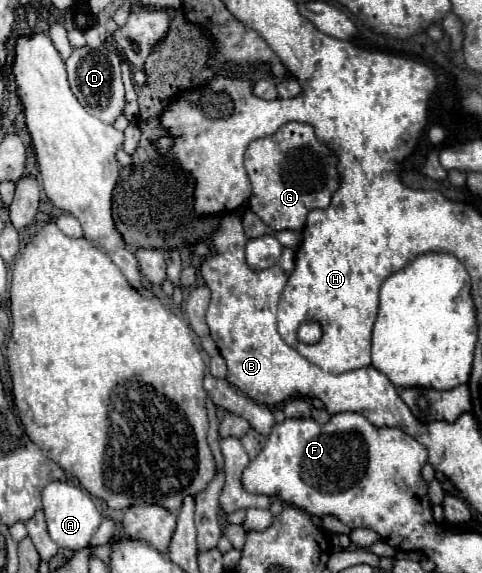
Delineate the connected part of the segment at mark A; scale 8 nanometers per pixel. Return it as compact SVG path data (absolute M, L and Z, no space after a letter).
M52 481L42 491L42 503L44 503L44 515L48 523L48 533L58 547L66 547L72 551L80 551L90 545L92 535L96 533L96 527L102 521L102 515L98 513L96 505L92 503L90 495L82 491L78 485Z

